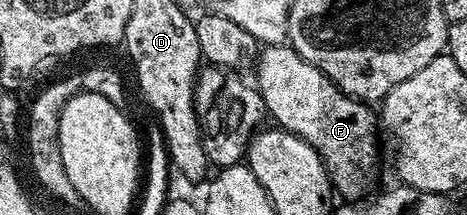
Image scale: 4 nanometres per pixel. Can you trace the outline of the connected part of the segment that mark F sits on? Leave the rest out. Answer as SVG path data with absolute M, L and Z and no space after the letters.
M288 44L266 45L255 61L255 86L266 103L270 118L280 128L299 135L319 155L336 192L345 199L361 199L365 193L365 172L377 161L379 117L368 104L347 97L319 67L304 61Z

